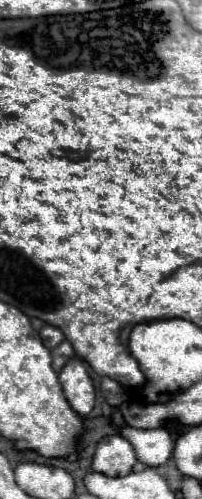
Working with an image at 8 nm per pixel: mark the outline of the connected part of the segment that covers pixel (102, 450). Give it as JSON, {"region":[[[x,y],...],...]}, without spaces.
{"region":[[[106,436],[98,442],[96,454],[92,460],[92,470],[104,472],[108,476],[126,476],[132,472],[136,462],[134,448],[124,436]]]}

